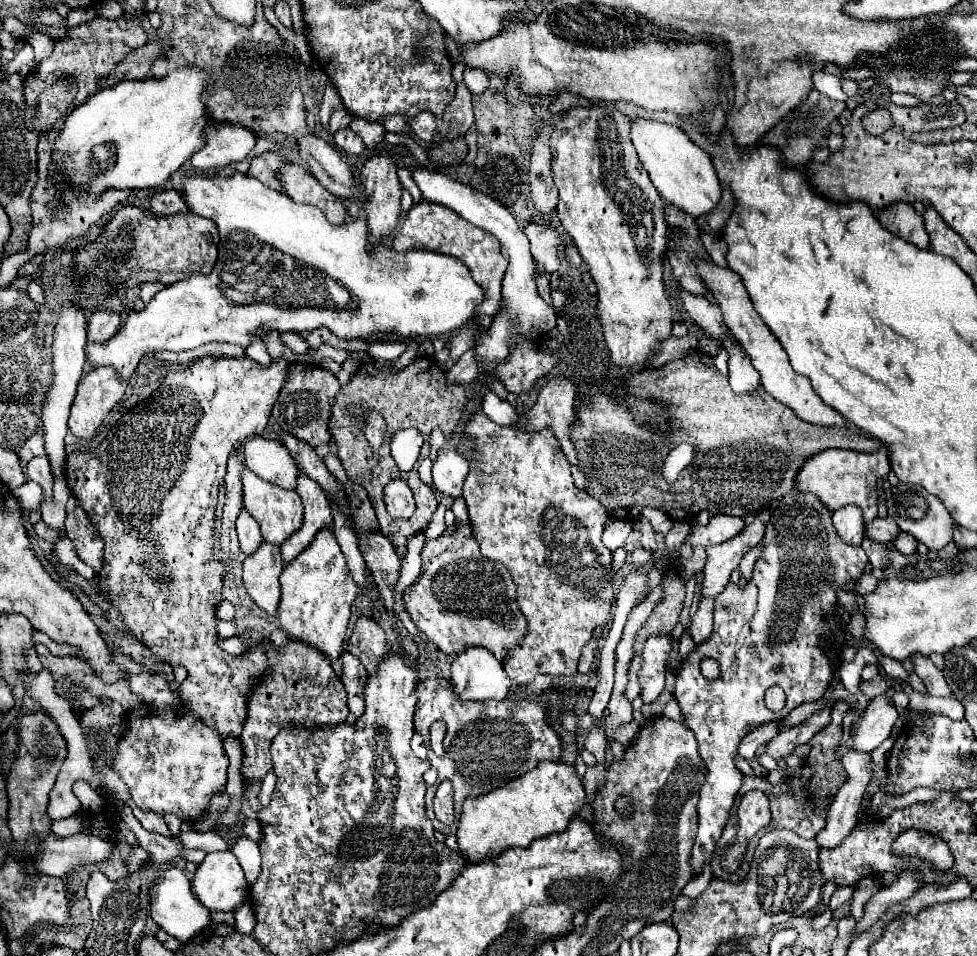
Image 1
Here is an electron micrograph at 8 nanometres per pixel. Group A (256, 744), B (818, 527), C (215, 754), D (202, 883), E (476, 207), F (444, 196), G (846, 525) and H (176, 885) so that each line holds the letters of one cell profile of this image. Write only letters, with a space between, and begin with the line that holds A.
A
B
C
D
E F
G
H

